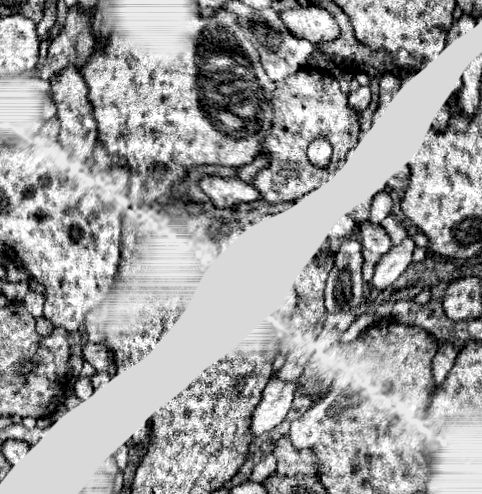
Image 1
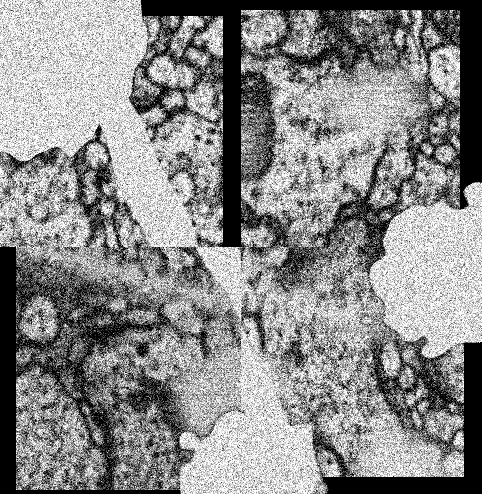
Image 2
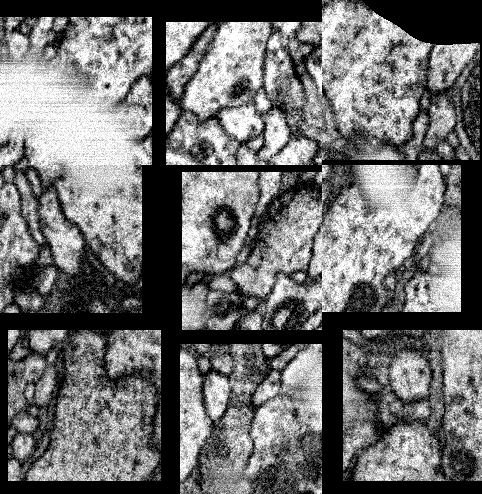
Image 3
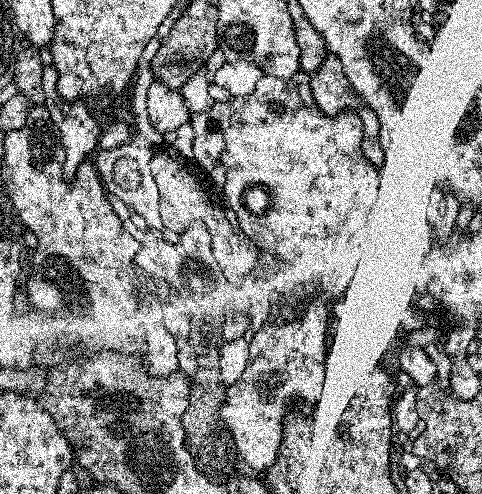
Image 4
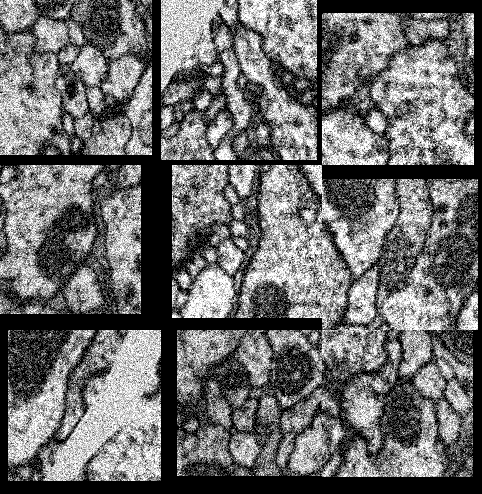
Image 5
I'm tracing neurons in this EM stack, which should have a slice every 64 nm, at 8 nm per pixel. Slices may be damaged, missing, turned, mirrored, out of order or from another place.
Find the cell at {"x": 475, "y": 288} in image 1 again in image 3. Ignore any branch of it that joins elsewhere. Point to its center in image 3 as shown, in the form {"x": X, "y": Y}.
{"x": 410, "y": 373}

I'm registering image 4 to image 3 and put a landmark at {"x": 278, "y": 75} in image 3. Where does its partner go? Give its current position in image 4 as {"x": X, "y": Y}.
{"x": 203, "y": 21}

